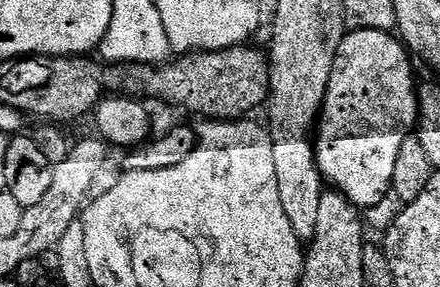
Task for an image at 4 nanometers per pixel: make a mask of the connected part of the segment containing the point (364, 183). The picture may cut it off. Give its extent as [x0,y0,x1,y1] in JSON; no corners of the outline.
[313,28,419,210]

